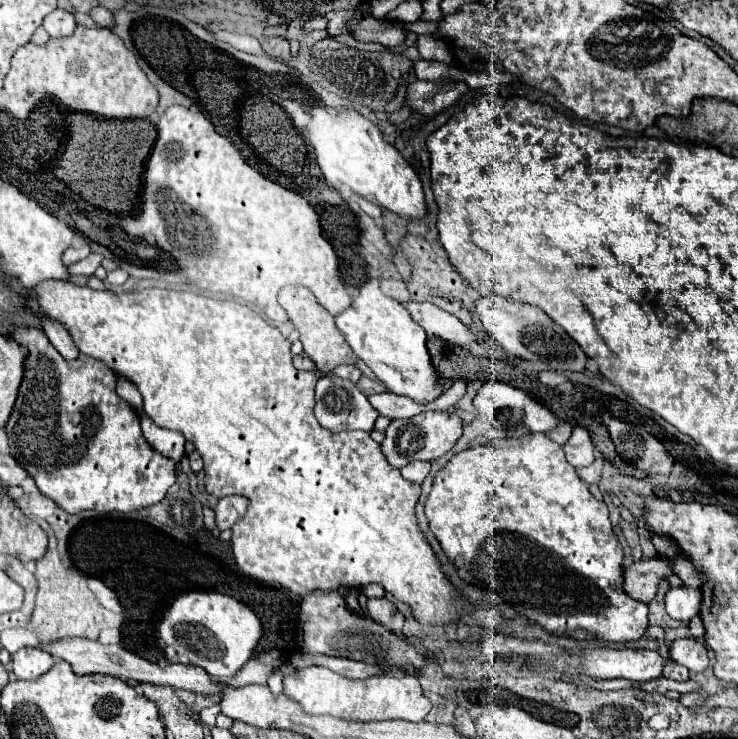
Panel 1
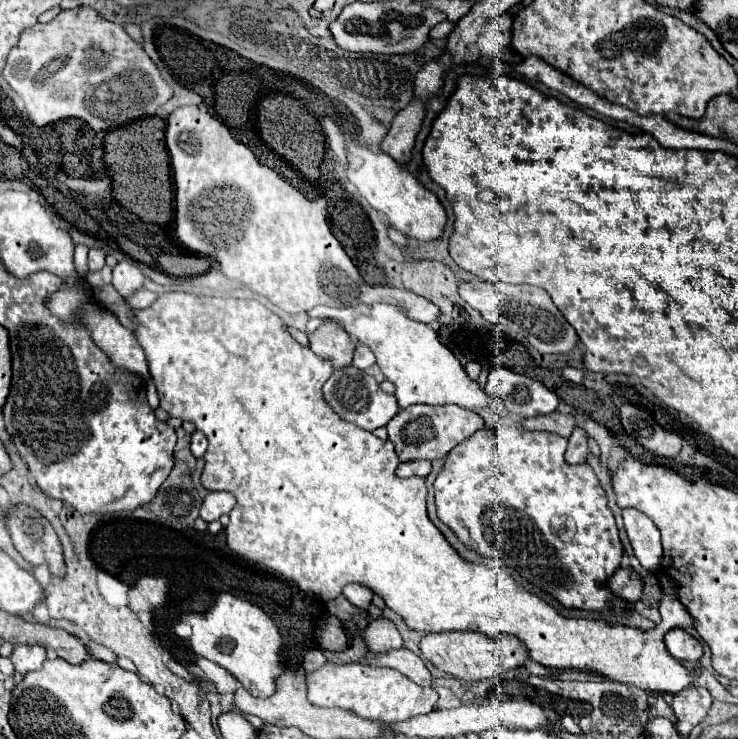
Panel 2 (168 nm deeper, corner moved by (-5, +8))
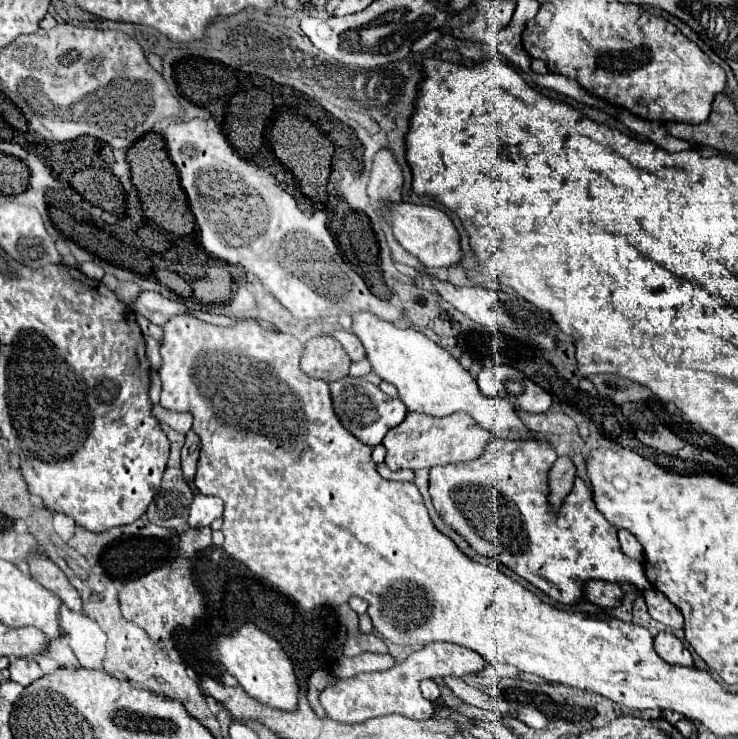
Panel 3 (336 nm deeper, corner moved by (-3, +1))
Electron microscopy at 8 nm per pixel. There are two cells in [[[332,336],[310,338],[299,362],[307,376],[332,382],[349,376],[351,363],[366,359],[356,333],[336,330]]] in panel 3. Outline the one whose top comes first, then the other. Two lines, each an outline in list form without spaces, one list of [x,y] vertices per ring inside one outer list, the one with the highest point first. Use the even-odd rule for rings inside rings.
[[[336,330],[331,335],[344,347],[345,353],[348,353],[351,363],[361,362],[366,359],[364,346],[357,338],[356,333],[346,332],[346,330]]]
[[[318,336],[306,342],[299,364],[307,376],[332,382],[349,376],[351,361],[334,337]]]

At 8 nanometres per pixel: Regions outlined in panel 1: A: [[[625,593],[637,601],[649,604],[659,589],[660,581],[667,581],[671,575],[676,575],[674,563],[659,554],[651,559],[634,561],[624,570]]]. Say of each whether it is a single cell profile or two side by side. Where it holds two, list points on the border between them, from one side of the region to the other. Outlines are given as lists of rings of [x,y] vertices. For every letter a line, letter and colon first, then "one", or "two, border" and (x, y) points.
A: one

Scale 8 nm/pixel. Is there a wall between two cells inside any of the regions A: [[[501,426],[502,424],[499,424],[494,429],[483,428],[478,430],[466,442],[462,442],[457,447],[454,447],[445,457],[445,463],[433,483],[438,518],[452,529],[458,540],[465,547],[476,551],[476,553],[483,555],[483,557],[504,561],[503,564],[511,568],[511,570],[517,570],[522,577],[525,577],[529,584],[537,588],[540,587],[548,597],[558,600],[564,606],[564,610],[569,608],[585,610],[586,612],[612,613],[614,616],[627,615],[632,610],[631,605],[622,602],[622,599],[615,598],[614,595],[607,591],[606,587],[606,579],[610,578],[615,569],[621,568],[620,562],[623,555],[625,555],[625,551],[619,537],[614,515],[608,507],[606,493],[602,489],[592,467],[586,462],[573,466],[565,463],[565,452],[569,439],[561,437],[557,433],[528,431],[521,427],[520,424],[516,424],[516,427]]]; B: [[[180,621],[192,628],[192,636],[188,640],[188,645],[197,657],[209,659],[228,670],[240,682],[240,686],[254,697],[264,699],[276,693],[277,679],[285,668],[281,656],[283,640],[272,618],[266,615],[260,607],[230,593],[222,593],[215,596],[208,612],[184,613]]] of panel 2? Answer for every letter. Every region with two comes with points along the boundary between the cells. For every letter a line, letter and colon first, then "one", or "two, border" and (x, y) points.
A: one
B: one

